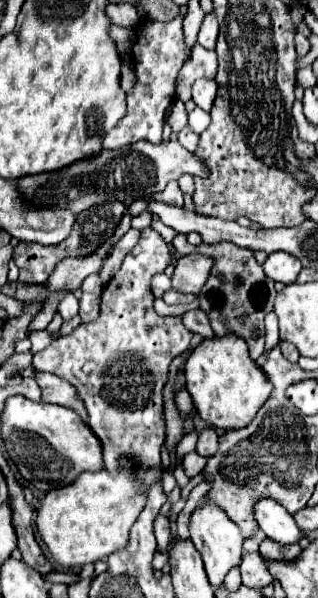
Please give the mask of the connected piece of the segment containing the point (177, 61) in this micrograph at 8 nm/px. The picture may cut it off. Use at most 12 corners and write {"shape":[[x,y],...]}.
{"shape":[[183,19],[135,25],[135,85],[103,149],[161,143]]}

